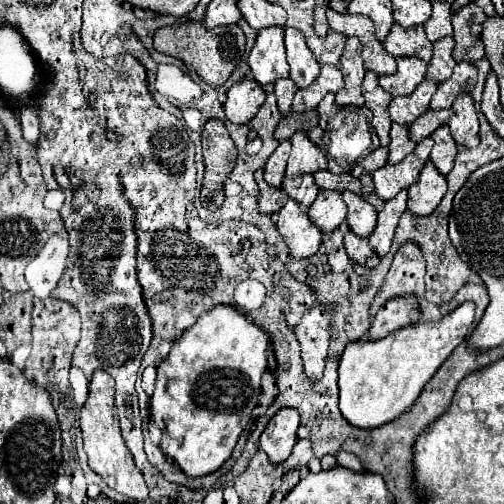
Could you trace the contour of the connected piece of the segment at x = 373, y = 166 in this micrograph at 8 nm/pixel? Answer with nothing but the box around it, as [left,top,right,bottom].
[352,147,388,179]

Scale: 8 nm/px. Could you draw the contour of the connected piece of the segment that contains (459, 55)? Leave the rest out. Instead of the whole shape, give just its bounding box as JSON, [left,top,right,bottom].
[452,3,486,63]

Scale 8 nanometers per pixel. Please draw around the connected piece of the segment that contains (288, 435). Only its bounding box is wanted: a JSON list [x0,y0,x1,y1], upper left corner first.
[260,409,300,465]

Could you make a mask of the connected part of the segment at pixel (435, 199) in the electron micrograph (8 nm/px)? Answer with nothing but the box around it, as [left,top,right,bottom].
[408,161,446,215]

